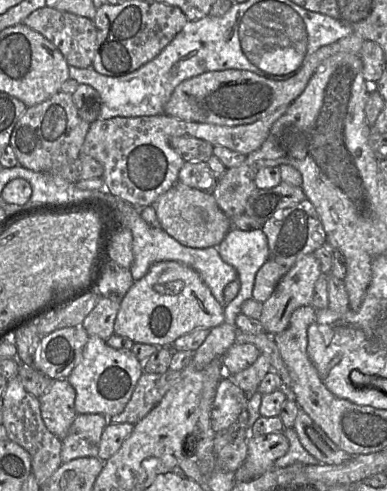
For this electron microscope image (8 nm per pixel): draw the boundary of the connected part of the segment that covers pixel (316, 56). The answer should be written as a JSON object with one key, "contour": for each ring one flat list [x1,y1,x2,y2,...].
{"contour":[[352,32,339,41,323,46,313,53,303,67,286,80,274,80,254,72,238,69,210,71,181,82,164,106,164,114,183,121,221,126,239,126,267,117,283,105,290,105,306,88,320,65,338,52,359,55,365,40]]}

